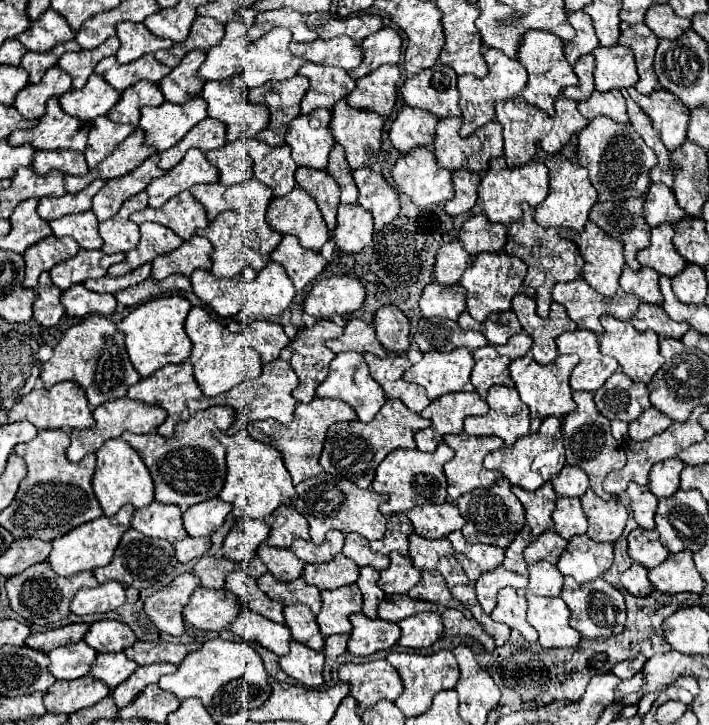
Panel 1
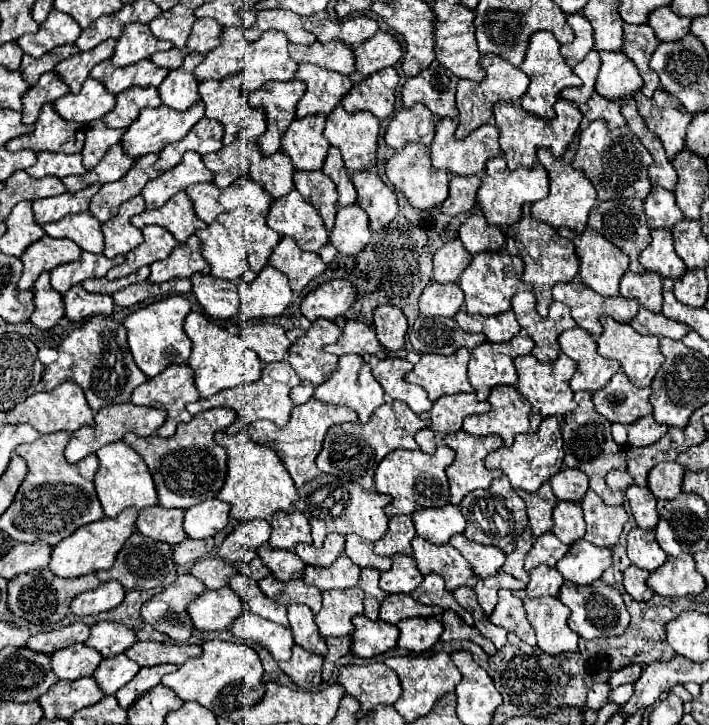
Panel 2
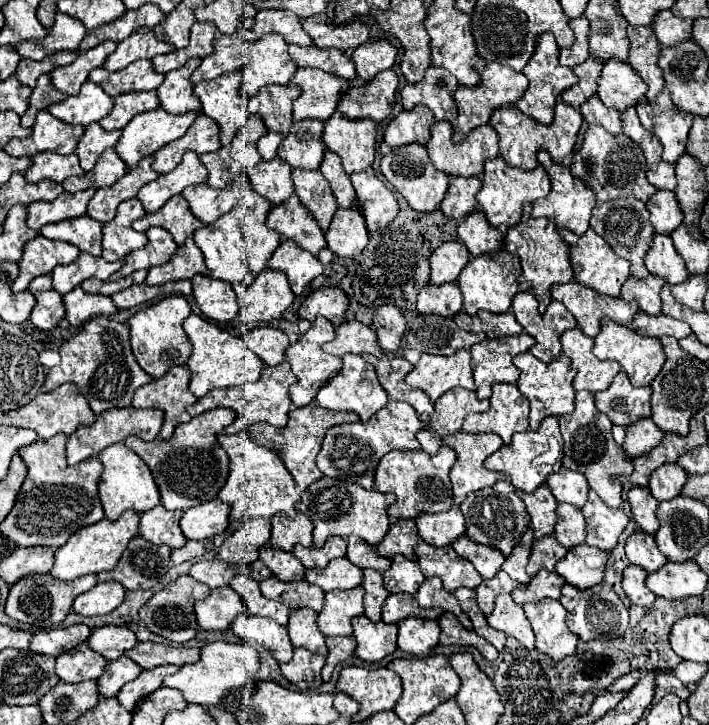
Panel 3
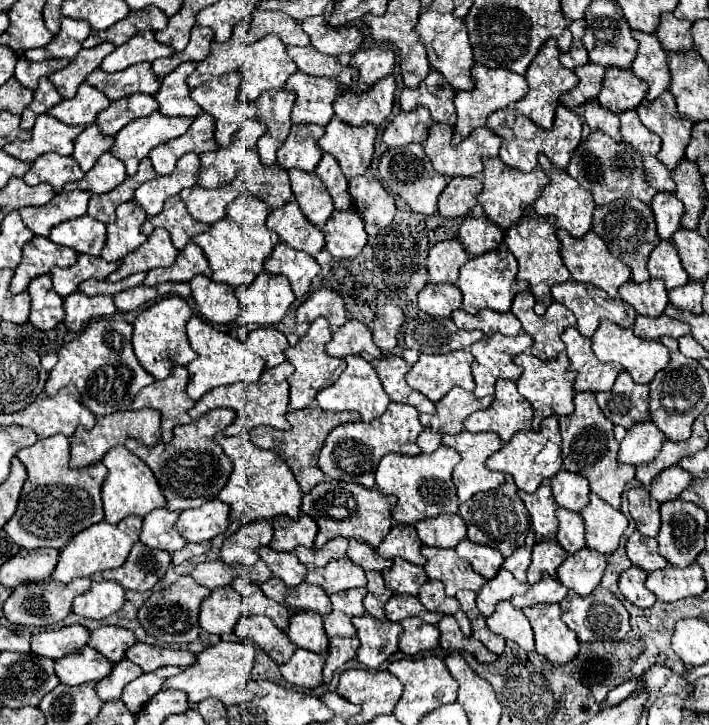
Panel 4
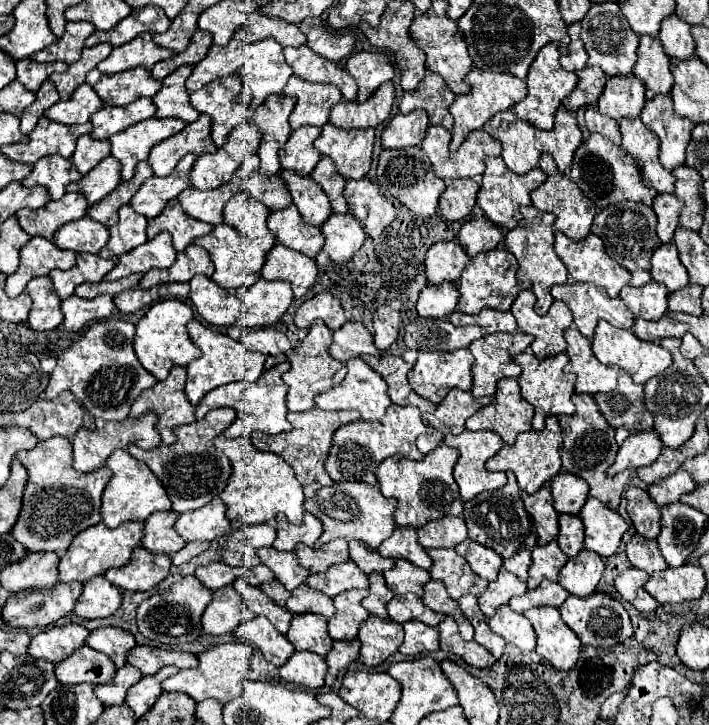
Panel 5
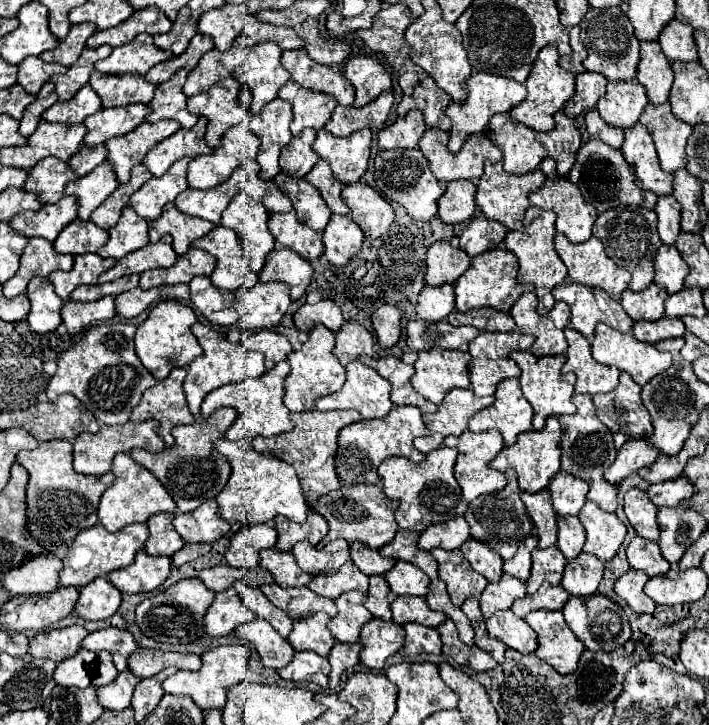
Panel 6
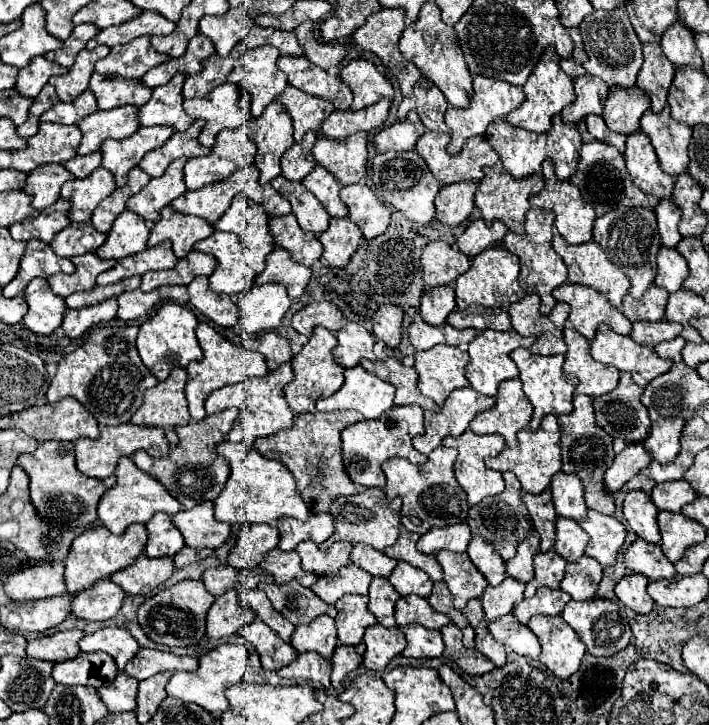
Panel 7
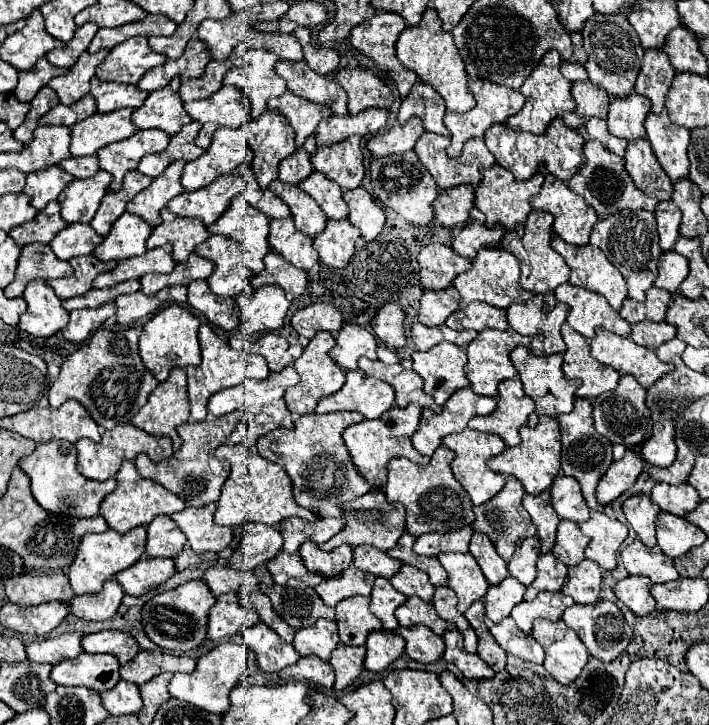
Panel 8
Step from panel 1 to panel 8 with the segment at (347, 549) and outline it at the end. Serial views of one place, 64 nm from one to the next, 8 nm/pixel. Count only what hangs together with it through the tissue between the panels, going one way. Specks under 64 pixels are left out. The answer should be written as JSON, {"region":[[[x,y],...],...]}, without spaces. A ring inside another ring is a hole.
{"region":[[[356,546],[352,564],[356,568],[360,568],[362,572],[370,572],[370,574],[382,576],[382,578],[392,578],[398,572],[398,568],[402,566],[400,560],[390,558],[388,554],[380,552],[374,546]]]}

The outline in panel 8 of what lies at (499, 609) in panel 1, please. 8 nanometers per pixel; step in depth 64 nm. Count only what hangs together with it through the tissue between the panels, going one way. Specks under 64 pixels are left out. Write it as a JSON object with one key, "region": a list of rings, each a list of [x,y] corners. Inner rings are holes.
{"region":[[[504,618],[502,622],[490,624],[490,634],[506,652],[532,664],[544,662],[542,646],[530,634],[520,632],[520,628],[516,628],[516,622],[512,618]]]}

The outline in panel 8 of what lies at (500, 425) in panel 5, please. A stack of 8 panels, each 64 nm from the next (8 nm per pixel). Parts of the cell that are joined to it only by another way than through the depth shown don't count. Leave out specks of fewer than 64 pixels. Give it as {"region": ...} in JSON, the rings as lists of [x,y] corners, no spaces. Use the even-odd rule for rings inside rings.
{"region":[[[510,378],[498,384],[498,406],[488,416],[474,416],[468,422],[468,428],[478,432],[490,432],[500,436],[506,446],[520,444],[518,428],[528,422],[534,402],[524,394],[520,378]]]}

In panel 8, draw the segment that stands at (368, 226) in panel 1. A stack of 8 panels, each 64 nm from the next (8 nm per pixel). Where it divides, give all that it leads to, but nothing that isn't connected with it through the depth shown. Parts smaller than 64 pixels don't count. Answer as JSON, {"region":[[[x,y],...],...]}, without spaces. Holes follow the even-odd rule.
{"region":[[[328,220],[326,230],[314,238],[314,246],[326,266],[344,268],[354,254],[358,236],[360,230],[348,220]]]}

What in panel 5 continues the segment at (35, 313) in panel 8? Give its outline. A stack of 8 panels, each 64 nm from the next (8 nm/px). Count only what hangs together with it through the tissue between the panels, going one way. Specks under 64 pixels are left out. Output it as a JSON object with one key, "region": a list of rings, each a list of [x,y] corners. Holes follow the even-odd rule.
{"region":[[[48,276],[34,278],[28,286],[26,292],[32,298],[32,310],[28,324],[34,330],[54,330],[62,322],[62,312],[60,312],[60,298],[52,288],[52,280]]]}

